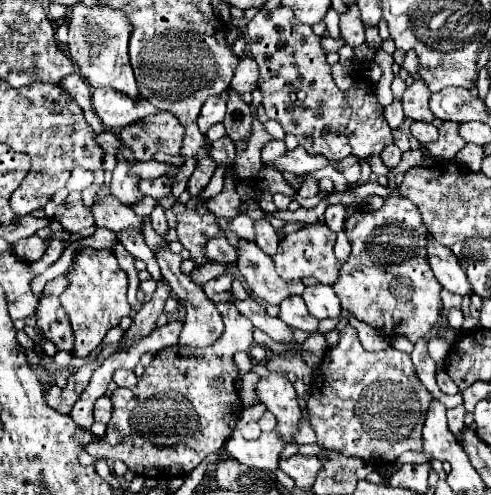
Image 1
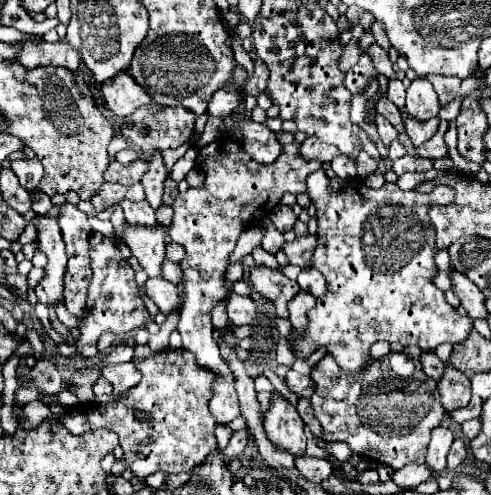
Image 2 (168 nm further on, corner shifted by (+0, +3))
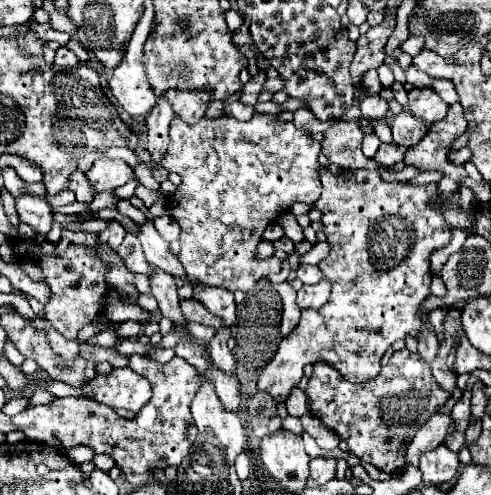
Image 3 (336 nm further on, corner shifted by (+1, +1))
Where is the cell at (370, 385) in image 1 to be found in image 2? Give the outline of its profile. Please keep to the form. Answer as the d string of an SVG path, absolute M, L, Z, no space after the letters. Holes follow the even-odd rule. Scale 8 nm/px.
M392 351L384 359L368 361L368 373L360 373L360 377L356 377L352 373L344 373L336 361L332 361L332 357L324 355L324 359L312 369L310 377L314 381L314 395L310 397L310 403L314 417L324 427L324 441L346 441L356 455L388 465L394 471L408 463L424 463L430 433L442 423L446 409L440 403L436 381L424 373L418 359Z

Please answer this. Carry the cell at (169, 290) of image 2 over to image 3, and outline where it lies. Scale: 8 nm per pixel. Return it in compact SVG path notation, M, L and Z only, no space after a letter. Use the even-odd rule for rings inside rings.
M181 299L179 305L181 305L183 317L187 321L197 321L197 323L203 323L203 325L209 325L209 327L221 327L223 325L223 321L219 321L219 317L211 315L203 307L203 303L199 303L197 299Z

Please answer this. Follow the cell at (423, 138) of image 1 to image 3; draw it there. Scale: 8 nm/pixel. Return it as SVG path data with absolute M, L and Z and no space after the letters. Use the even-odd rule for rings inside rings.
M401 111L399 115L391 115L389 127L393 131L395 143L399 143L403 147L415 147L415 143L419 143L419 139L423 139L423 135L427 135L427 123L419 121L417 117L413 117L407 111Z

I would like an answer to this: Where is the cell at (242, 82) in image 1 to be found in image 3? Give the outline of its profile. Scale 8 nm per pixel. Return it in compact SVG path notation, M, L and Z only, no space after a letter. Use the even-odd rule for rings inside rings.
M267 67L267 79L265 79L265 91L269 91L269 93L277 93L277 91L281 91L283 89L283 81L281 81L281 77L279 77L279 73L273 69L273 67Z

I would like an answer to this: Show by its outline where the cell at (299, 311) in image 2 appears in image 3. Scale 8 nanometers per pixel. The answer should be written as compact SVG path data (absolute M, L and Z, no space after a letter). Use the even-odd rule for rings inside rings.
M321 279L317 285L303 285L297 291L297 303L301 309L315 309L321 307L329 299L331 285L327 279Z

